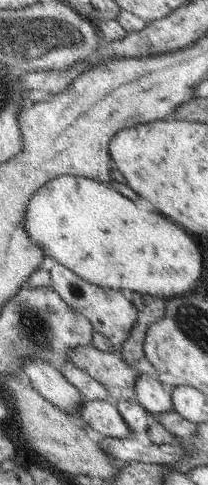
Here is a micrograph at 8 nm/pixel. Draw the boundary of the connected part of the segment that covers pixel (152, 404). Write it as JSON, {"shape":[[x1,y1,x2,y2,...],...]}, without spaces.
{"shape":[[138,373,133,383,133,390,138,404,150,415,172,410,169,389,157,379]]}

